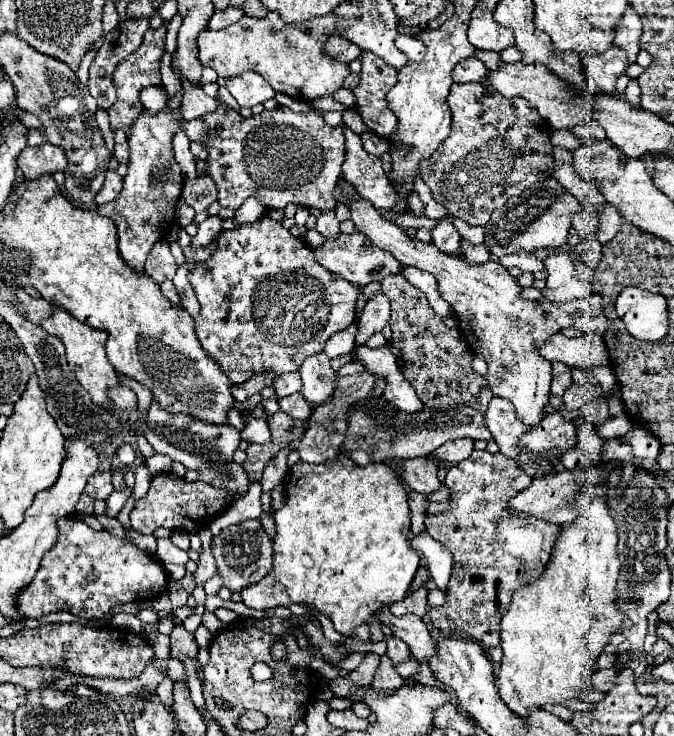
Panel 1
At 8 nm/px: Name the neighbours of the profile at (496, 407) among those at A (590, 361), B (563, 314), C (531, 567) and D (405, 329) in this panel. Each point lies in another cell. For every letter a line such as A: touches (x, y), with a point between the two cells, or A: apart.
A: apart
B: touches (512, 408)
C: touches (507, 456)
D: touches (487, 405)

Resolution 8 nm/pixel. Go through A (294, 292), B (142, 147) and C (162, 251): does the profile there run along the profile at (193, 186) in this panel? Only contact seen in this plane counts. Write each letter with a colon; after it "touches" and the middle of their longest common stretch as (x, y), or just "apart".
A: apart
B: touches (182, 187)
C: apart

